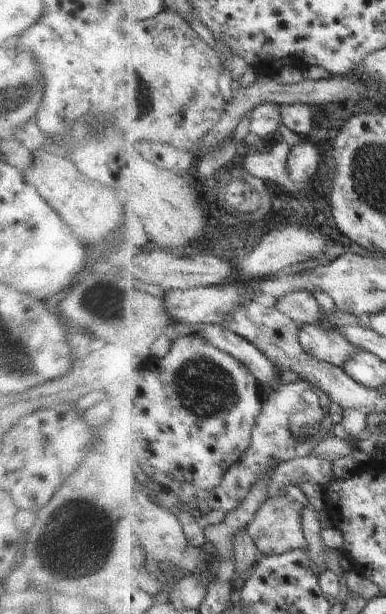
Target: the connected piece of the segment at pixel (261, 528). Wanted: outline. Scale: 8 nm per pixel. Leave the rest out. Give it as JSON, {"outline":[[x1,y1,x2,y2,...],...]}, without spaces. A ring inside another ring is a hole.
{"outline":[[286,494,274,497,273,499,267,498,261,504,261,507,254,514,253,520,246,528,249,530,262,554,283,555,296,549,307,548,309,542,303,531,303,516,301,515,304,508,299,502]]}

